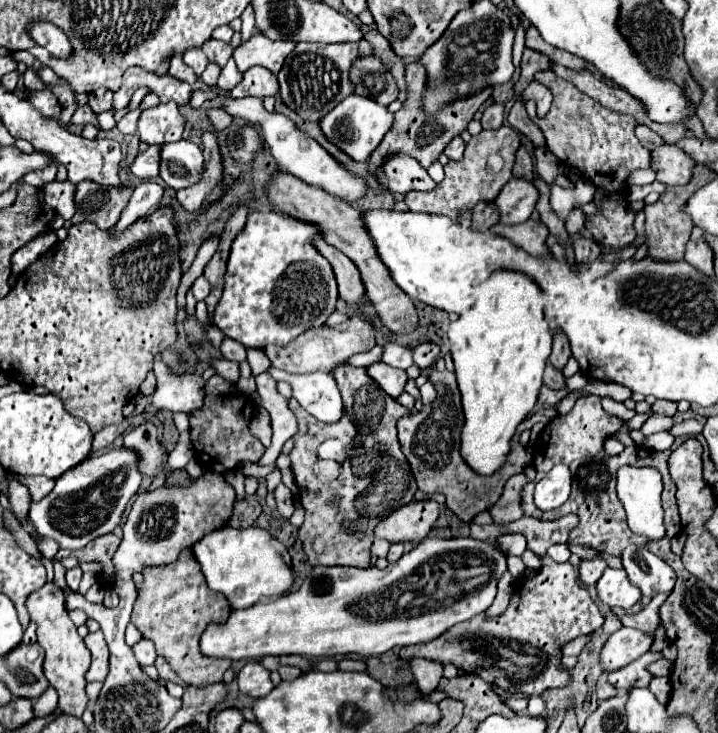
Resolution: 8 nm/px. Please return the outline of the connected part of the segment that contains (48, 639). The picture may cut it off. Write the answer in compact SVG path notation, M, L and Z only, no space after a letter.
M54 585L54 589L42 587L36 593L28 595L26 609L30 613L30 621L34 621L38 625L38 629L36 629L38 643L46 651L44 675L46 675L48 683L58 691L58 707L62 709L62 713L70 713L70 715L80 717L86 709L86 703L88 703L88 697L84 693L84 685L86 685L84 673L88 671L88 665L90 665L90 653L84 645L82 637L78 635L76 625L68 619L64 593L56 585Z

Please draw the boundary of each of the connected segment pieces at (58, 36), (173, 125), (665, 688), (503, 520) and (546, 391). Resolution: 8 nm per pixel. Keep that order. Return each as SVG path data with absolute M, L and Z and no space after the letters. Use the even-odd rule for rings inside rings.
M34 23L30 27L30 37L38 45L46 47L50 51L50 55L56 57L56 59L72 57L72 45L68 41L68 35L52 23Z
M174 101L170 103L158 103L156 107L150 107L150 109L144 109L140 119L138 119L138 137L140 141L148 143L148 145L160 145L160 143L166 143L166 141L178 141L182 139L182 133L184 133L184 117L180 115L180 109Z
M654 677L652 683L650 683L650 691L656 695L656 699L666 705L670 697L670 678L666 677Z
M518 473L514 477L510 477L504 485L504 491L500 495L500 501L496 501L496 505L492 505L492 509L488 509L492 521L498 525L508 525L516 519L520 519L524 513L522 513L522 507L520 507L520 489L528 483L528 479Z
M542 387L540 395L538 395L538 403L540 405L552 405L552 407L556 407L560 403L560 399L564 399L566 395L568 395L566 389L556 391L556 389L550 389L550 387Z

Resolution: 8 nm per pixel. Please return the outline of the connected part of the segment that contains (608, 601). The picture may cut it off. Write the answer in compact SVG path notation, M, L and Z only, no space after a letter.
M606 567L604 575L596 583L596 591L598 599L604 605L620 609L630 609L642 597L640 589L628 581L624 569L610 569L610 567Z

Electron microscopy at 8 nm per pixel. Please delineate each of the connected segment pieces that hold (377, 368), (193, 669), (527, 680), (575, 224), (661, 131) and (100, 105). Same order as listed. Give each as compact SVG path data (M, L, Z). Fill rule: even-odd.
M382 361L370 365L370 367L368 367L368 375L370 375L390 397L394 397L394 399L404 391L406 381L408 381L406 371L394 369L394 367L390 367L390 365L382 363Z
M182 549L180 557L166 565L146 567L142 571L142 585L138 587L138 599L132 609L130 621L138 631L152 639L158 655L162 655L176 675L188 685L206 685L222 681L224 671L232 665L228 659L208 659L200 653L198 641L208 623L222 623L230 615L230 605L224 595L208 589L198 561L192 549Z
M546 557L536 577L516 581L510 605L500 617L486 619L484 615L476 615L470 621L454 625L430 643L404 647L400 657L424 657L444 665L454 663L464 671L478 673L484 681L508 693L532 697L550 687L568 685L568 671L560 665L560 647L580 635L594 633L602 625L604 615L580 583L578 569Z
M574 209L570 215L568 215L568 221L566 221L566 229L570 235L574 233L584 233L584 227L586 227L586 213L582 209Z
M650 121L648 127L650 127L654 133L658 133L666 143L670 144L676 143L687 134L687 128L683 124L668 123L668 125L660 125L660 123L656 123L656 121L654 121L654 123Z
M98 89L94 93L88 95L88 103L92 107L94 113L102 113L102 111L114 111L112 107L112 91L110 89Z

